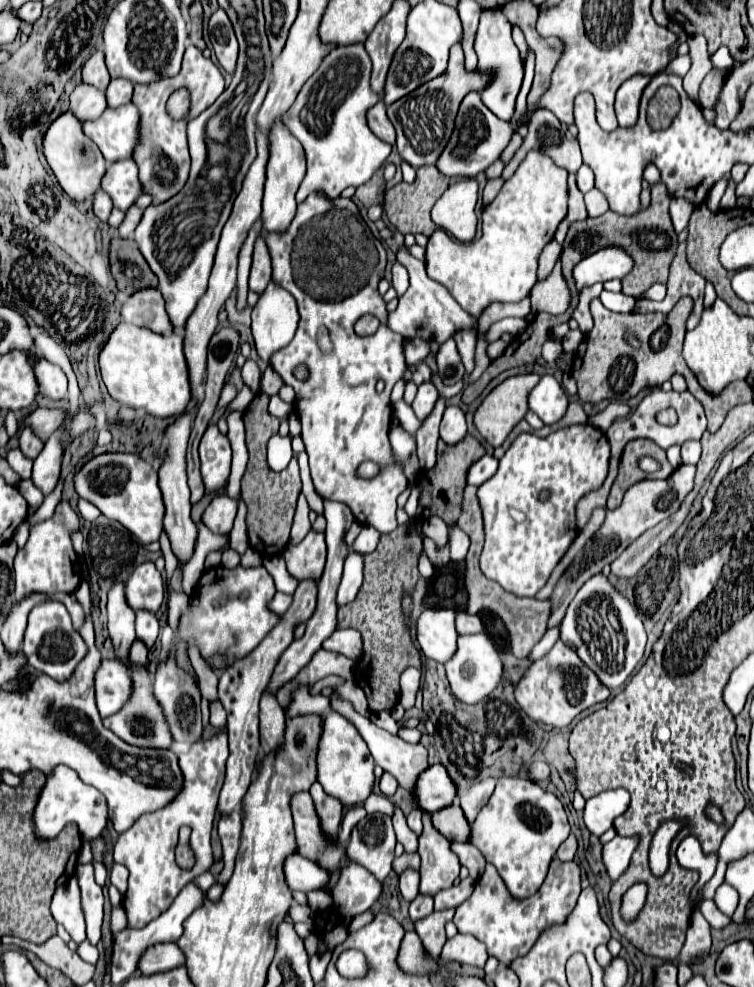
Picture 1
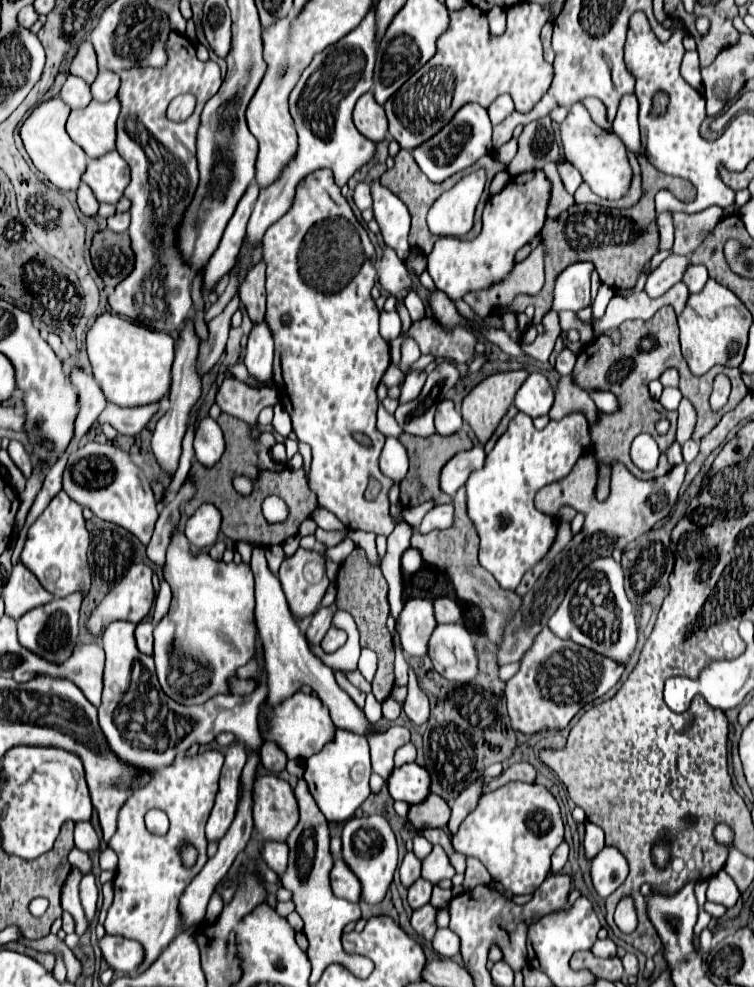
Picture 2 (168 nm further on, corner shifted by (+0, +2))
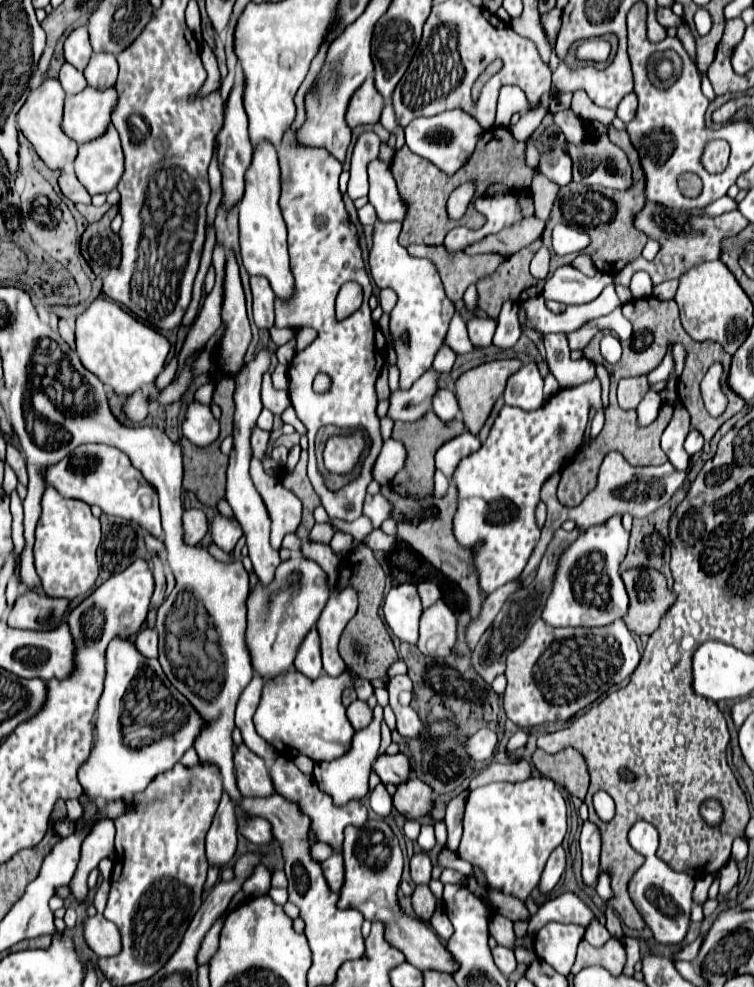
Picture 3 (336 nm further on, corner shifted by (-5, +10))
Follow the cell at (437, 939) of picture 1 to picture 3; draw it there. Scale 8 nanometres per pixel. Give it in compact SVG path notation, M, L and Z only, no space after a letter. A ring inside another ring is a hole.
M417 886L413 892L413 910L419 920L429 922L435 912L435 896L431 894L429 886Z

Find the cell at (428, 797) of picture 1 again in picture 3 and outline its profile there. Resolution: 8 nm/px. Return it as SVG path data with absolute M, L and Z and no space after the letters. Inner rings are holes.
M383 754L375 762L375 772L379 774L383 784L399 786L399 784L409 780L411 764L409 764L409 758L405 754L395 754L395 756Z

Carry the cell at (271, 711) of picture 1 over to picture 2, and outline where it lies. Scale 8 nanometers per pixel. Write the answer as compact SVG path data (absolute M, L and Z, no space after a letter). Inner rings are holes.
M268 742L268 744L264 744L260 748L260 762L262 762L262 766L266 770L280 774L282 770L286 770L286 762L288 760L286 760L286 754L276 744Z

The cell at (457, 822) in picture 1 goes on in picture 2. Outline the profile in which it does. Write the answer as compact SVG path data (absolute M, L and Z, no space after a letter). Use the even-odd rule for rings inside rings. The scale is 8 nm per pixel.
M430 794L422 804L410 804L408 808L408 822L416 830L428 828L442 828L450 820L450 806L436 794Z

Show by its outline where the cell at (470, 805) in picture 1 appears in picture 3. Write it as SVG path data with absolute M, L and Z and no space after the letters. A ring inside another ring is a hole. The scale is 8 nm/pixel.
M463 790L461 794L457 794L449 804L447 804L447 814L445 814L445 824L447 824L447 846L455 852L461 840L461 820L463 820L463 812L465 812L465 802L467 802L469 790Z

